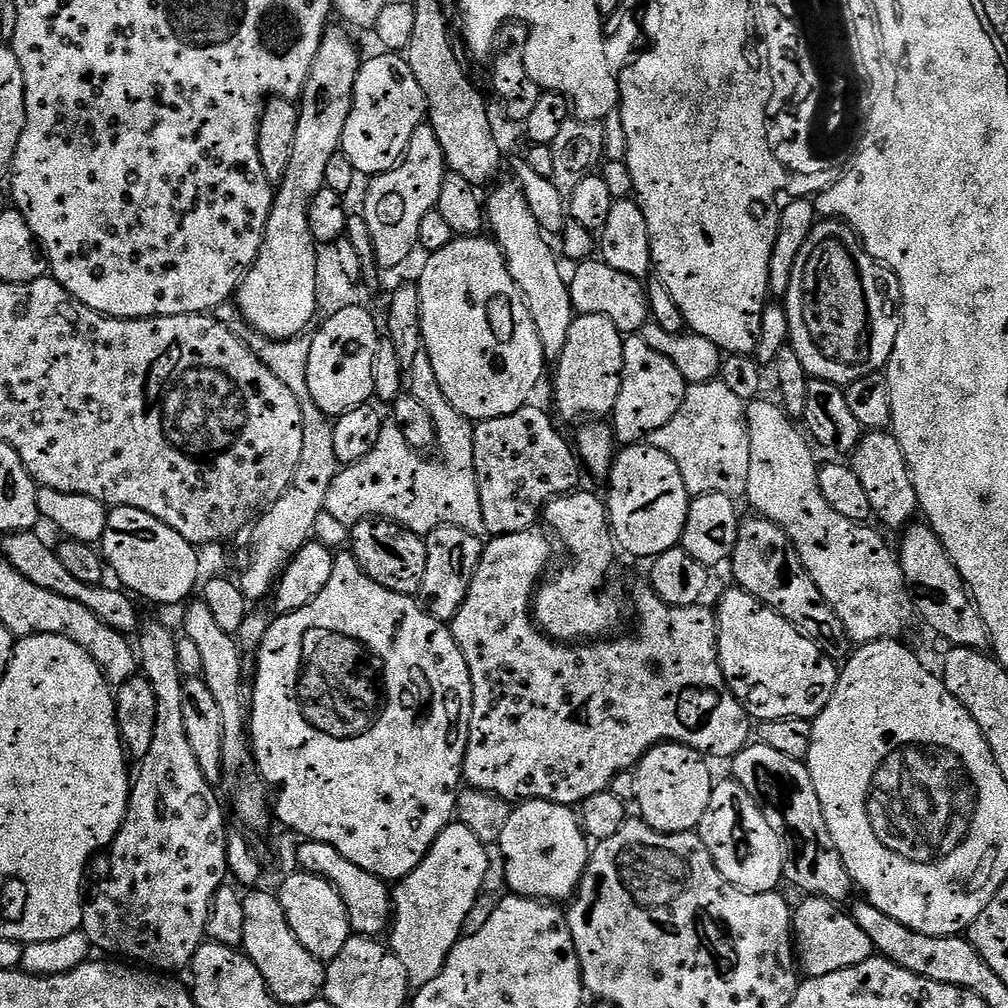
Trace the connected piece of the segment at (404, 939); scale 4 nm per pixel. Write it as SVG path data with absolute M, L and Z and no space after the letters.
M459 822L448 825L422 858L422 862L392 892L392 918L390 921L390 947L402 962L409 981L419 986L434 982L446 966L450 950L462 938L466 914L470 906L482 895L487 874L487 850L471 830Z

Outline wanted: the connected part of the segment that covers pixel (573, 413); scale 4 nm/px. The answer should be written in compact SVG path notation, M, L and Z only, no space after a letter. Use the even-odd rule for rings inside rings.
M602 314L577 315L566 338L566 350L555 361L556 377L552 380L552 396L556 399L555 415L561 421L584 418L604 418L614 410L618 402L618 390L622 386L622 362L625 337Z

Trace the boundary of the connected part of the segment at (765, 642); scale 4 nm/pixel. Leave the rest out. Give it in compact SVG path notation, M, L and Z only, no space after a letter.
M732 586L714 611L722 674L745 713L756 722L774 718L815 720L834 694L837 661L739 586Z

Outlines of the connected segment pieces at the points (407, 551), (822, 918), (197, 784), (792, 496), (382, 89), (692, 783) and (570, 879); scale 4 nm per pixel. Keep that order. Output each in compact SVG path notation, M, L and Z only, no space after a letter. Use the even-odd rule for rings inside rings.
M369 518L351 525L350 532L350 551L367 576L386 586L386 590L394 590L398 594L416 596L419 593L422 578L426 578L425 537L414 534L409 528L403 528L393 520L379 518Z
M805 895L802 906L794 909L792 934L796 959L805 977L850 970L850 966L858 966L874 956L870 938L866 938L862 926L854 922L851 911L821 896Z
M147 624L139 633L138 660L142 674L150 686L154 686L154 698L158 698L154 742L150 742L150 754L139 761L140 773L134 776L124 825L106 849L108 861L101 866L100 877L93 884L91 881L82 930L93 949L101 948L109 952L104 953L109 957L123 958L164 974L176 974L172 972L180 972L183 968L185 971L191 965L194 954L205 943L212 903L220 887L229 879L230 827L224 821L224 808L216 797L217 789L206 778L202 766L198 766L190 738L186 738L186 717L182 715L182 686L186 678L180 673L177 637L172 637L171 630L164 624Z
M764 399L749 400L746 404L750 434L750 478L746 481L746 501L752 507L749 509L772 520L792 540L802 566L834 614L838 614L853 645L903 637L908 619L913 619L914 605L910 599L910 589L904 582L899 559L894 555L893 545L891 548L874 529L868 528L872 526L867 523L842 518L842 514L838 514L838 510L834 510L830 502L822 498L822 490L818 486L818 460L812 457L813 445L809 437L779 403L771 404Z
M400 54L372 56L360 65L360 73L354 82L350 118L346 118L346 130L342 130L340 151L350 158L350 166L364 178L389 172L404 159L404 151L414 138L414 130L425 123L428 115L426 94L414 78L407 59Z
M656 744L636 765L636 798L635 807L640 807L639 819L654 830L666 834L679 832L696 832L702 822L702 814L706 814L706 806L710 806L710 794L714 777L708 769L709 761L701 753L695 752L685 744Z
M545 800L517 803L499 844L505 858L505 882L515 895L545 902L568 902L575 896L588 865L590 841L569 805Z

